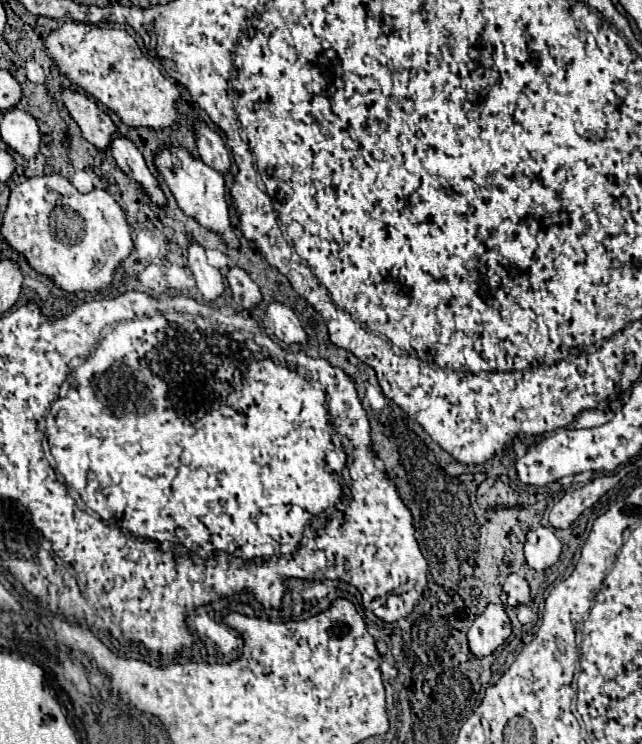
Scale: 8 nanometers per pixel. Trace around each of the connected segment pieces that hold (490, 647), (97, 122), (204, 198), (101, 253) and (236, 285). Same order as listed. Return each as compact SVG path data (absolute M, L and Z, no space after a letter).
M489 604L485 612L473 622L467 632L469 650L473 656L483 658L495 652L511 634L511 622L503 606Z
M63 90L63 104L69 110L71 118L79 124L83 138L97 150L109 152L117 130L111 118L93 100L89 100L89 96L77 94L73 90Z
M177 146L161 150L155 156L155 166L157 166L159 174L165 178L169 190L173 192L179 208L187 216L195 218L203 228L217 232L227 248L235 248L235 250L241 248L239 238L233 232L233 226L231 226L231 220L229 220L229 206L227 206L227 200L225 200L225 182L223 182L223 176L217 170L209 168L201 160L195 160L187 150L177 148Z
M59 174L29 178L11 190L9 204L3 214L1 236L15 252L19 252L27 260L27 264L35 272L47 276L55 286L69 294L109 288L115 270L133 250L131 228L125 220L121 206L113 200L113 196L107 190L97 188L89 194L81 194L67 178Z
M231 268L229 270L229 286L231 286L231 292L233 292L233 300L245 308L245 310L251 310L251 308L257 308L259 302L263 300L261 292L259 292L259 286L247 276L245 270L241 268Z

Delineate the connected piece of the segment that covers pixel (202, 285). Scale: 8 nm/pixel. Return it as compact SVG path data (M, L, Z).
M197 244L189 246L189 270L195 276L197 290L205 302L213 302L223 294L223 276L217 268L207 264L205 250Z

